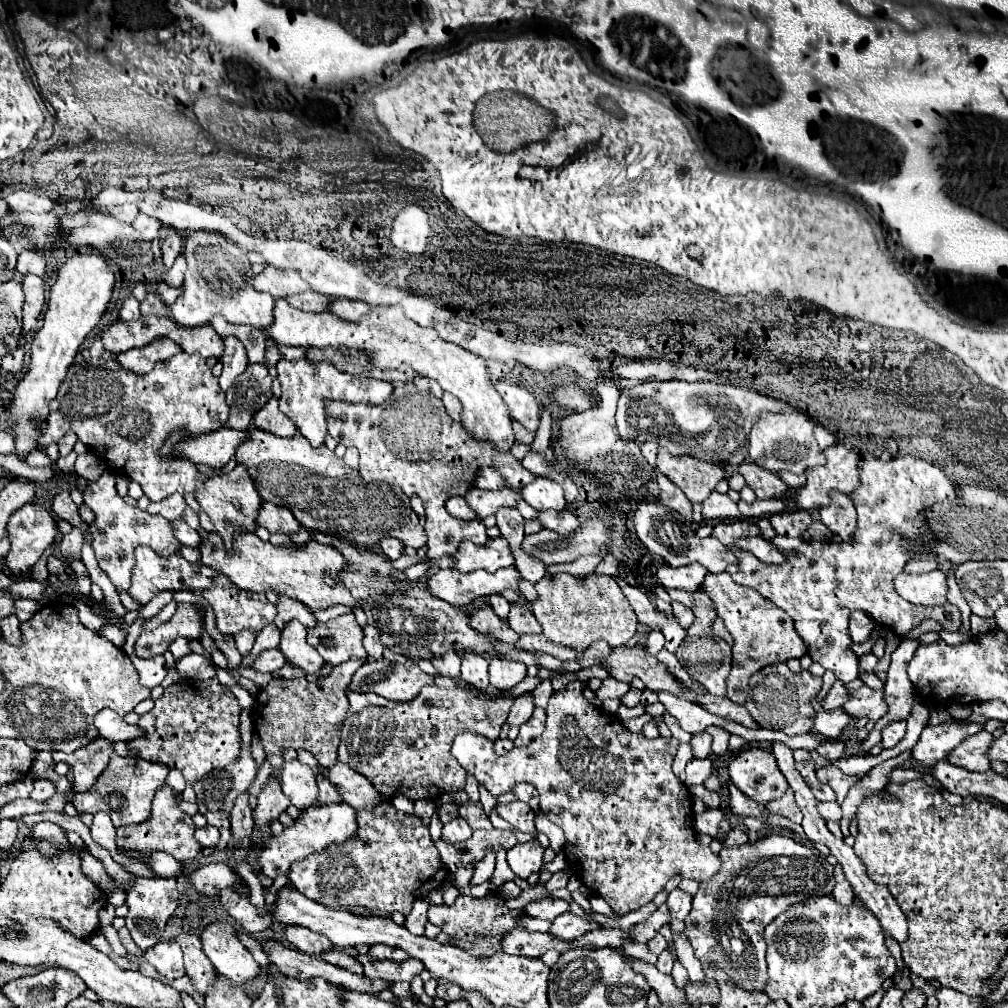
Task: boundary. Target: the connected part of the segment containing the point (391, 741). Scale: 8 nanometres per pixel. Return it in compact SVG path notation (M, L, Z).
M424 686L420 696L410 702L392 702L378 694L358 694L350 690L346 690L346 696L350 710L342 726L338 760L372 780L378 792L390 798L404 794L412 802L420 798L436 800L452 790L462 790L468 772L464 772L450 754L452 740L460 732L474 732L496 740L514 700L512 696L488 700L464 688L440 690L438 686Z

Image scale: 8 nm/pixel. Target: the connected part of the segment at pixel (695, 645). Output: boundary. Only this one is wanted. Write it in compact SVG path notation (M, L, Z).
M668 590L668 594L670 594L672 600L688 606L694 612L694 622L686 628L684 644L680 644L680 648L676 650L678 662L684 664L684 668L688 668L688 670L712 668L712 674L692 674L692 680L702 684L714 696L726 696L726 676L728 676L730 664L732 664L732 650L730 650L730 646L720 636L710 632L710 612L716 612L716 610L712 608L708 596L704 596L704 592L700 592L700 590L696 590L696 592Z

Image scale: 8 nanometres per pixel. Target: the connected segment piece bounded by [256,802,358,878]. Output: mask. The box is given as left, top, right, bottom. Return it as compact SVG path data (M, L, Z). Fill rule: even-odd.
M328 804L328 806L316 806L316 808L308 808L308 812L302 812L292 826L284 828L282 834L278 836L270 836L264 838L258 844L258 868L264 876L268 878L276 878L280 874L286 874L290 870L290 864L308 856L308 854L316 854L316 852L324 852L330 844L342 844L348 836L352 836L352 832L356 832L356 810L350 808L348 804Z

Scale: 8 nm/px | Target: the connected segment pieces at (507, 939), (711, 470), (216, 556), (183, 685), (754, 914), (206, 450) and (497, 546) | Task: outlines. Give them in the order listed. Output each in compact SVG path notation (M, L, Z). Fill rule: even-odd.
M514 928L508 932L502 940L502 948L508 954L518 954L518 956L528 956L528 958L542 958L546 950L556 950L558 954L564 954L566 950L572 950L572 942L550 936L550 934L540 934L540 932L530 932L524 928Z
M666 448L658 450L658 472L668 476L690 502L704 502L718 480L726 478L722 466L700 462L692 456L672 458Z
M208 532L208 538L200 542L198 550L200 550L200 560L206 566L224 572L236 586L244 590L262 592L262 594L266 592L288 594L290 598L296 598L314 610L326 610L334 604L358 606L350 590L346 590L346 586L338 582L338 572L344 568L346 560L332 546L324 546L310 540L298 548L282 548L282 546L272 546L270 542L262 542L256 534L248 532L244 536L236 534L232 552L228 552L224 540L220 540L216 532ZM324 576L330 576L334 580L334 586L328 586L324 582Z
M216 678L212 680L180 680L178 684L166 688L164 696L154 702L154 708L140 716L138 728L144 730L144 736L136 740L128 740L128 750L134 752L138 758L148 762L160 762L168 768L178 768L184 774L188 784L196 784L202 780L210 770L224 768L238 760L240 756L240 704L232 690L220 684Z
M768 836L760 838L754 846L744 844L740 848L722 848L720 852L722 868L712 876L712 880L700 884L692 900L692 910L688 914L684 934L692 942L694 954L704 966L706 984L688 982L684 988L692 1004L718 1004L720 990L714 980L710 964L718 964L720 970L746 990L764 990L766 974L766 942L764 928L792 904L816 896L832 896L836 886L834 868L814 846L796 842L788 836ZM768 890L796 890L796 894L772 896Z
M220 428L210 432L208 436L192 436L188 440L180 440L172 456L184 456L184 460L210 464L214 468L222 468L232 458L236 448L248 438L246 430L228 430Z
M504 538L488 540L484 546L476 546L468 540L460 542L460 548L452 558L454 558L452 568L464 574L476 570L496 572L500 568L508 568L510 564L514 564L512 550Z

